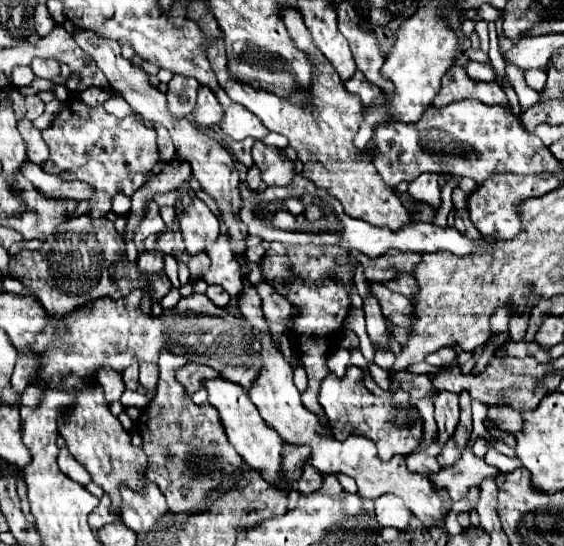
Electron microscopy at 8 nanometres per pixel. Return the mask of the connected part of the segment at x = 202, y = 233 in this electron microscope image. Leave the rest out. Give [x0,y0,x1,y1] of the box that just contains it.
[180,198,220,254]

